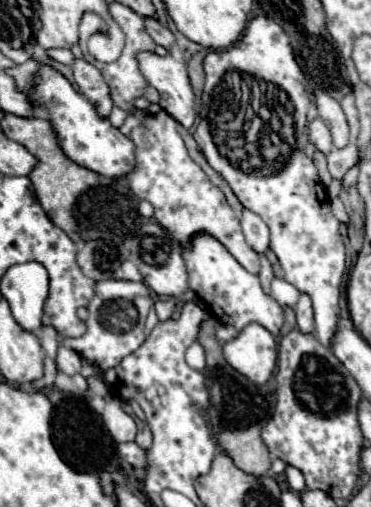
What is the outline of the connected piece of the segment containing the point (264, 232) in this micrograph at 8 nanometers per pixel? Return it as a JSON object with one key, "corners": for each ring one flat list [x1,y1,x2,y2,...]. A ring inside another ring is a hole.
{"corners":[[244,210,242,212,242,230,244,230,244,236,246,236,246,242,260,254,264,254,268,250,268,226,264,224,264,220,250,212,250,210]]}

